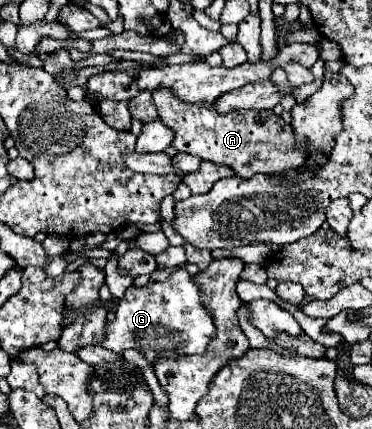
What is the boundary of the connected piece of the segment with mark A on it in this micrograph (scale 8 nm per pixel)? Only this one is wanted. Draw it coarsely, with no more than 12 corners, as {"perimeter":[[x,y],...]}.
{"perimeter":[[154,92],[178,152],[240,178],[300,168],[306,144],[270,112],[216,116]]}

